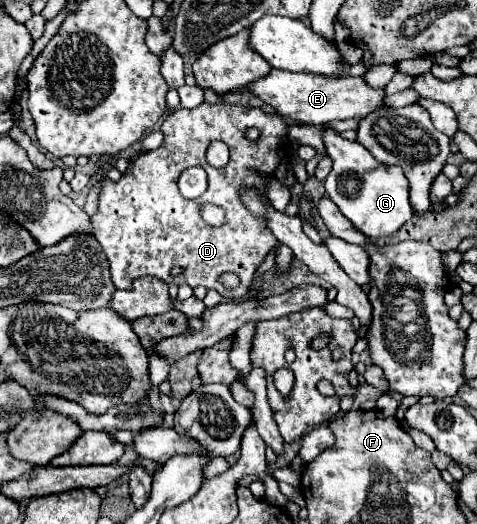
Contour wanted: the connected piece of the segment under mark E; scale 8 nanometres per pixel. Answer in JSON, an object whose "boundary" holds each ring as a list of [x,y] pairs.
{"boundary":[[[271,71],[267,77],[257,79],[243,87],[245,91],[257,95],[261,101],[273,105],[281,115],[297,119],[301,123],[331,123],[339,119],[351,119],[357,115],[369,115],[381,109],[383,89],[369,87],[361,77],[339,77],[339,79],[319,79],[315,75],[295,75],[291,71]]]}

